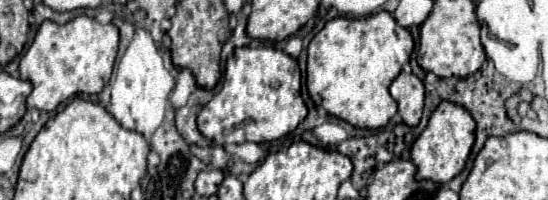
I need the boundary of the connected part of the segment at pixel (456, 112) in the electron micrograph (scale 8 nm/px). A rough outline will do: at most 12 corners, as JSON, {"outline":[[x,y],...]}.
{"outline":[[442,101],[410,149],[418,181],[452,181],[476,123]]}

